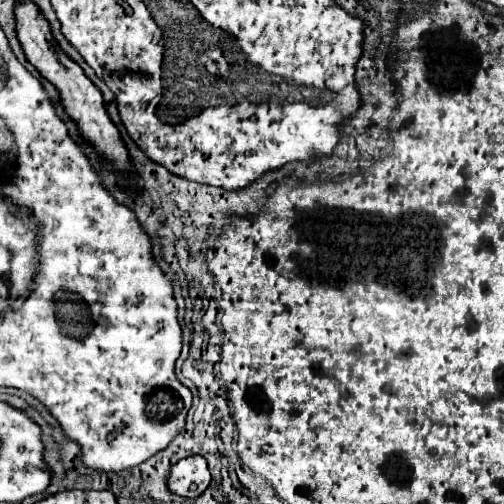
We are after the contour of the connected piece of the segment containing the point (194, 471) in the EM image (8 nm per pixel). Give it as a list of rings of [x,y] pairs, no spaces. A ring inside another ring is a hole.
[[[188,456],[170,470],[168,488],[184,498],[198,498],[210,486],[210,470],[206,458]]]

